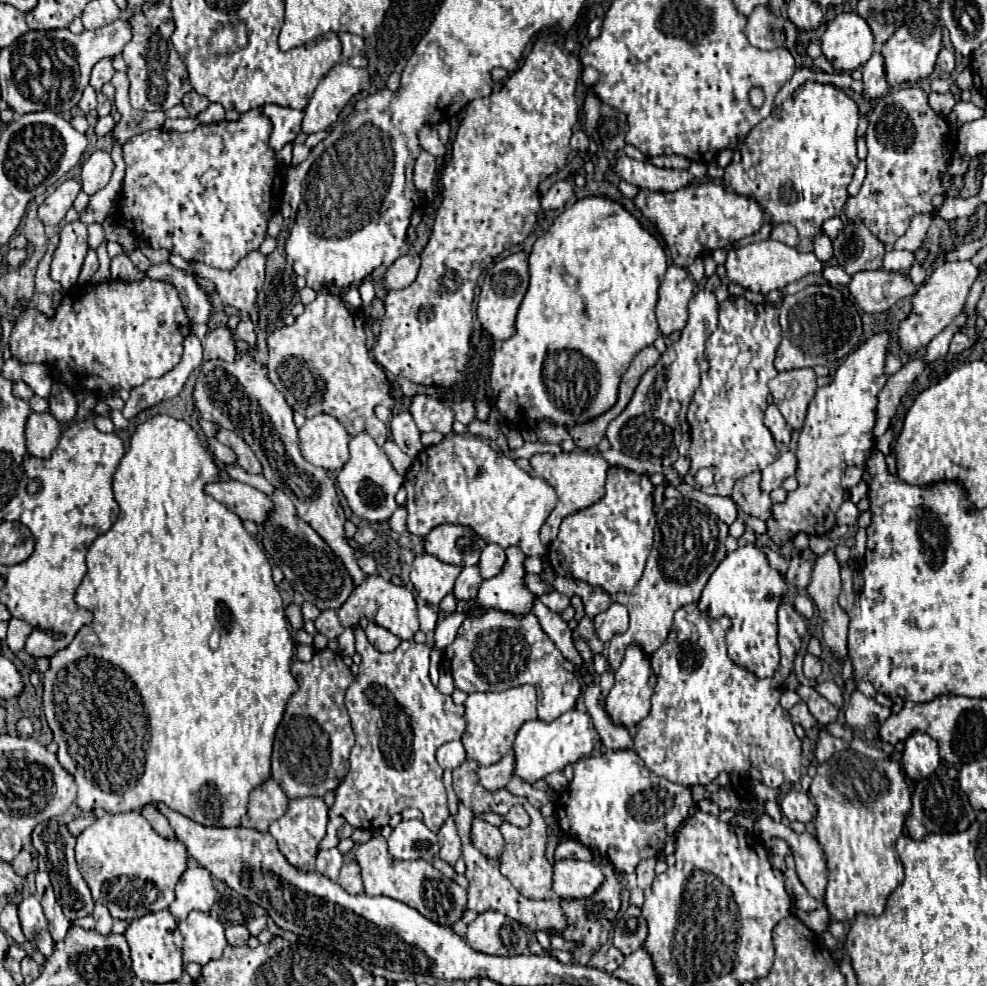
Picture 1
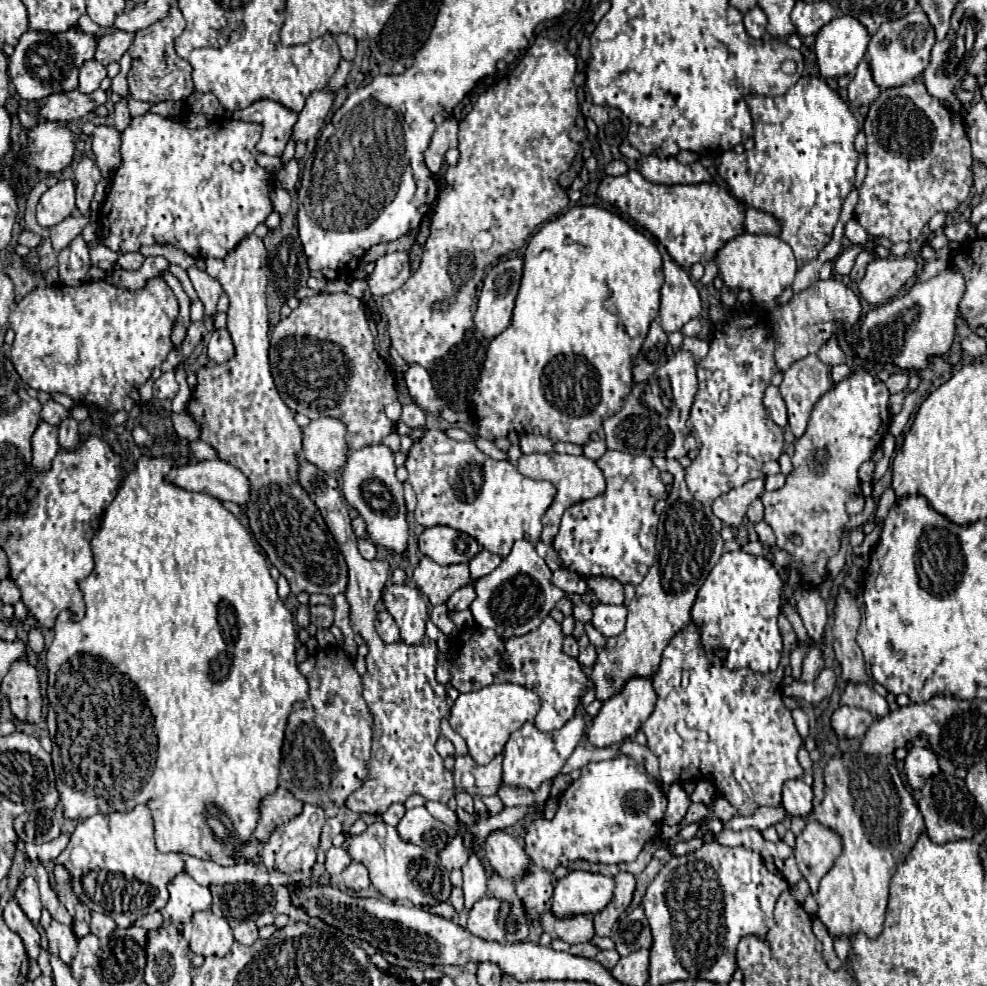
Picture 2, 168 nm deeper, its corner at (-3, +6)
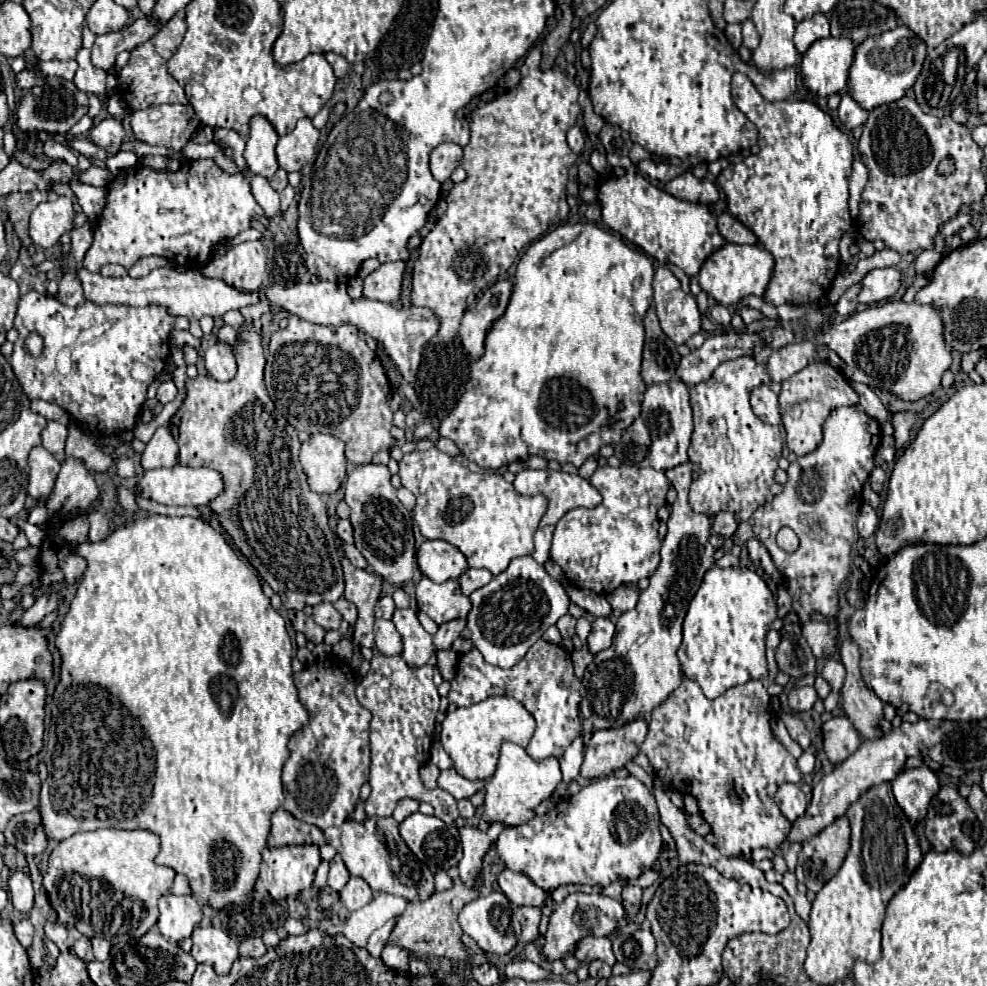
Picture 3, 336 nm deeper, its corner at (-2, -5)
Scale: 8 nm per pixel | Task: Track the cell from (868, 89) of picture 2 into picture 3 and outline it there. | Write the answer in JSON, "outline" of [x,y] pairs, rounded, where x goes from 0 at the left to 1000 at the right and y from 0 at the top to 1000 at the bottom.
{"outline":[[[860,92],[854,96],[848,115],[850,115],[852,125],[854,125],[856,129],[860,129],[860,131],[866,131],[866,129],[874,127],[874,125],[878,123],[878,117],[880,117],[880,115],[862,98]]]}

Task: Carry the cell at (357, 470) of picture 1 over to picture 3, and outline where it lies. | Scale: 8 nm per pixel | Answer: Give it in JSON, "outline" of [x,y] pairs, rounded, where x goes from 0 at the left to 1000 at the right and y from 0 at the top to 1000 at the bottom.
{"outline":[[[372,470],[360,474],[350,488],[350,510],[356,514],[360,555],[366,557],[374,575],[396,593],[408,593],[416,589],[420,573],[416,520],[402,506],[402,496],[396,492],[396,480],[392,472]]]}

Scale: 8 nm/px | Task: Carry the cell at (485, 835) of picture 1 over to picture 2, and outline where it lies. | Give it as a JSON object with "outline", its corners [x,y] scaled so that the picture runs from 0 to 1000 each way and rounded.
{"outline":[[[511,842],[498,844],[490,856],[492,870],[496,878],[513,892],[527,892],[537,880],[537,870],[531,864],[531,858]]]}

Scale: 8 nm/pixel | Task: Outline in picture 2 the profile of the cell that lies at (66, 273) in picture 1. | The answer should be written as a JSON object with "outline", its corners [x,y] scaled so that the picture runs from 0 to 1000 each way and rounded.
{"outline":[[[83,239],[75,241],[69,252],[65,252],[59,258],[59,274],[61,274],[61,286],[67,290],[77,290],[87,286],[87,276],[91,274],[91,260],[89,260],[89,247]]]}

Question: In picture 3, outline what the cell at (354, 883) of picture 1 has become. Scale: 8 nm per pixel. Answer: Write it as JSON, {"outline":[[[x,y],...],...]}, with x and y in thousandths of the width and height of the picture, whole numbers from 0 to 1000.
{"outline":[[[356,889],[352,898],[343,904],[343,910],[345,910],[345,916],[354,924],[360,924],[360,922],[370,920],[376,914],[378,906],[376,906],[376,900],[366,889]]]}

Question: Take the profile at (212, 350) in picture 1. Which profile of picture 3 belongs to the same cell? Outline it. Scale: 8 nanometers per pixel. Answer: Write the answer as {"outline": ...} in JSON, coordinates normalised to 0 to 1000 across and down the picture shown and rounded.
{"outline":[[[220,346],[216,352],[212,352],[208,356],[208,372],[210,372],[212,380],[218,382],[220,386],[236,384],[238,378],[240,378],[236,352],[232,348]]]}

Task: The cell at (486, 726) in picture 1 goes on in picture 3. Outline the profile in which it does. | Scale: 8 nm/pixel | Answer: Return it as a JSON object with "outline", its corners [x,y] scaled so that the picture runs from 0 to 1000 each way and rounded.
{"outline":[[[495,707],[477,717],[465,717],[453,723],[447,741],[447,754],[461,774],[461,780],[473,790],[493,790],[502,784],[506,758],[512,752],[534,758],[542,741],[540,725],[520,707]]]}

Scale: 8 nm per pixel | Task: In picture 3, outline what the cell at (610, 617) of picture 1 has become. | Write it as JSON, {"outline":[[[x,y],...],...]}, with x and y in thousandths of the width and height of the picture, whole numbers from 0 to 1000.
{"outline":[[[607,626],[601,630],[601,638],[597,642],[597,660],[603,664],[611,658],[617,658],[621,654],[621,646],[623,646],[623,634],[613,628],[613,626]]]}

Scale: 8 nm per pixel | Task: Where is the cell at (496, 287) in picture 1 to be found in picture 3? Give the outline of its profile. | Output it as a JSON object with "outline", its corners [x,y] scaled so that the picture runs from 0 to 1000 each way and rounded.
{"outline":[[[516,283],[504,285],[499,291],[495,291],[481,313],[475,313],[467,326],[465,342],[471,348],[471,354],[477,362],[487,362],[491,358],[491,342],[497,334],[499,326],[506,324],[518,303],[520,287]]]}

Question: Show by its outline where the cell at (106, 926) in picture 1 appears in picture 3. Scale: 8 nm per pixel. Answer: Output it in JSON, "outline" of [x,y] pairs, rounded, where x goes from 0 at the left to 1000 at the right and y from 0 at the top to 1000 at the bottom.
{"outline":[[[94,950],[92,952],[94,956],[94,967],[96,967],[96,973],[104,975],[104,973],[109,973],[111,969],[112,957],[104,950]]]}

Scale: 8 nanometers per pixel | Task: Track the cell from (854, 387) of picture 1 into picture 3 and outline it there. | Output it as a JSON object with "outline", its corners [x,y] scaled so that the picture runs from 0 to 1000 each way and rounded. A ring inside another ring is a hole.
{"outline":[[[870,409],[862,411],[862,413],[844,415],[834,431],[834,445],[832,445],[830,453],[814,463],[807,463],[807,472],[812,474],[812,480],[799,480],[793,500],[785,502],[783,508],[779,512],[775,512],[773,516],[771,514],[765,516],[765,520],[759,526],[759,530],[763,532],[765,545],[779,557],[787,577],[793,583],[797,599],[803,605],[803,620],[810,624],[810,634],[814,638],[814,646],[818,648],[826,666],[836,666],[842,660],[846,660],[848,632],[842,634],[836,630],[824,630],[822,624],[824,622],[832,622],[836,626],[848,624],[848,616],[850,616],[848,599],[860,581],[862,553],[870,547],[870,541],[866,534],[866,524],[868,524],[870,514],[874,510],[872,498],[874,498],[874,492],[876,492],[882,476],[887,474],[887,459],[893,451],[893,443],[895,443],[893,431],[889,429],[889,425],[880,423]],[[791,534],[801,534],[807,541],[812,553],[805,561],[795,561],[793,557],[787,555],[785,543]]]}

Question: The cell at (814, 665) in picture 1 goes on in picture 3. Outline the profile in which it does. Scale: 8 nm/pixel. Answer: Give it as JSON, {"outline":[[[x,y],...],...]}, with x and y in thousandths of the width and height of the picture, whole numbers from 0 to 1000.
{"outline":[[[816,695],[816,697],[807,697],[799,703],[797,711],[799,711],[799,717],[803,721],[820,721],[825,716],[827,711],[830,710],[828,703],[826,703],[826,697],[824,695]]]}

